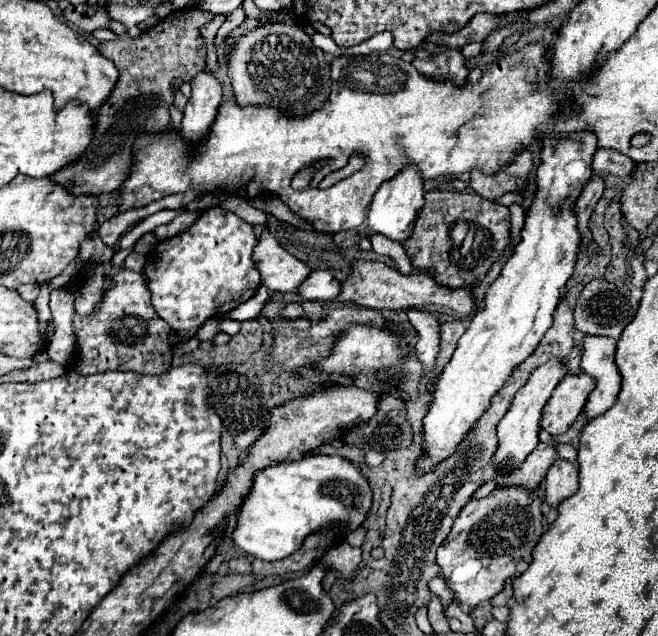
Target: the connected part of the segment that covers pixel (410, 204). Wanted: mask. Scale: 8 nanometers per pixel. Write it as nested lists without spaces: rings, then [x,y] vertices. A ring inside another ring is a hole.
[[[405,165],[405,169],[401,169],[401,173],[397,177],[389,179],[387,183],[383,183],[379,187],[379,191],[371,203],[371,209],[369,209],[369,217],[367,217],[369,229],[373,233],[381,233],[393,241],[403,243],[413,233],[413,223],[425,203],[423,195],[425,195],[425,191],[423,191],[423,179],[421,179],[419,167]]]

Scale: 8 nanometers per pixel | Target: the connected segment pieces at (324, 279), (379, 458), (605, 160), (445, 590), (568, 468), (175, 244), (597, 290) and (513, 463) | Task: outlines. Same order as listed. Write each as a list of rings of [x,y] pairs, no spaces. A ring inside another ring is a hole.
[[[313,271],[303,283],[299,295],[307,301],[335,301],[341,293],[341,283],[329,271]]]
[[[365,449],[365,453],[363,453],[363,461],[365,461],[365,465],[367,465],[367,467],[377,467],[377,465],[381,465],[381,463],[383,463],[383,459],[385,459],[385,455],[383,455],[381,451]]]
[[[601,149],[593,157],[593,173],[601,173],[601,175],[613,173],[617,177],[623,177],[623,175],[629,175],[633,169],[635,169],[635,163],[627,155],[615,149]]]
[[[442,573],[434,577],[428,583],[428,586],[431,591],[433,591],[442,599],[441,604],[443,609],[445,609],[447,605],[450,605],[454,601],[453,594],[451,593],[450,589],[447,587],[446,581],[444,577],[442,577]]]
[[[557,459],[547,471],[545,499],[551,507],[557,507],[563,499],[571,497],[577,491],[577,467],[567,459]]]
[[[223,207],[207,209],[193,227],[159,241],[147,255],[143,271],[159,317],[175,331],[189,331],[251,299],[261,285],[261,275],[253,267],[255,245],[253,225]]]
[[[595,277],[585,285],[581,291],[581,297],[577,299],[575,307],[575,327],[581,333],[587,335],[607,335],[607,337],[619,337],[623,329],[635,319],[635,313],[639,309],[639,301],[631,295],[627,287],[617,287],[615,283],[605,281],[603,277]]]
[[[549,361],[545,363],[543,367],[539,367],[537,371],[533,371],[533,377],[529,377],[527,385],[523,385],[513,403],[511,403],[511,409],[505,413],[505,417],[501,419],[501,423],[497,425],[497,437],[499,437],[499,447],[491,459],[493,465],[505,469],[517,469],[519,465],[523,465],[523,461],[527,459],[527,455],[537,447],[539,439],[537,439],[537,433],[539,433],[539,421],[541,421],[541,409],[543,405],[549,401],[553,389],[557,387],[557,383],[563,379],[563,363],[561,361]]]

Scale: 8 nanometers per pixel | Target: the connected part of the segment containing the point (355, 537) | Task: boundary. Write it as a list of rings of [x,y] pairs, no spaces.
[[[362,524],[356,530],[347,534],[346,541],[353,547],[360,547],[364,542],[366,532],[367,528]]]

